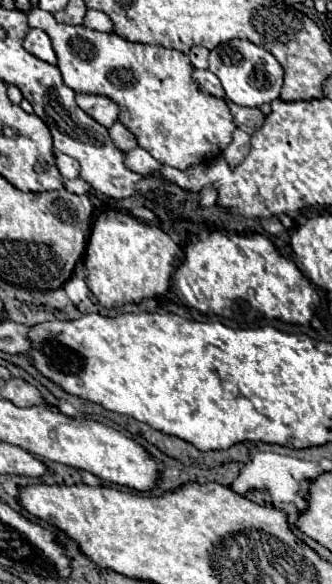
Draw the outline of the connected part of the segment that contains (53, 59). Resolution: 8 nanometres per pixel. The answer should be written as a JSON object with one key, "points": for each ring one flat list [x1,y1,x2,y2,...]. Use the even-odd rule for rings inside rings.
{"points":[[31,29,31,31,27,33,25,41,23,41,23,47,25,47,31,55,35,55,37,59,41,59,41,61,47,61,47,63,51,63,51,65,57,63,57,55,55,55,55,51,53,51,53,47,51,47,51,39,49,39,47,33,41,31,41,29]]}

